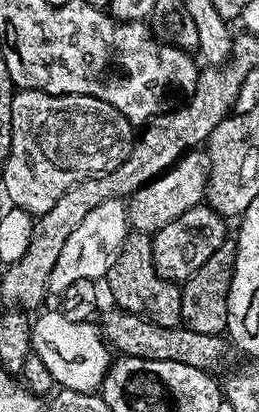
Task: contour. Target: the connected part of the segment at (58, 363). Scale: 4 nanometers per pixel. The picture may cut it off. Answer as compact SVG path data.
M52 309L33 320L31 345L32 352L42 359L59 388L83 393L97 392L103 386L108 366L114 360L103 333L92 321L71 322L58 309Z

